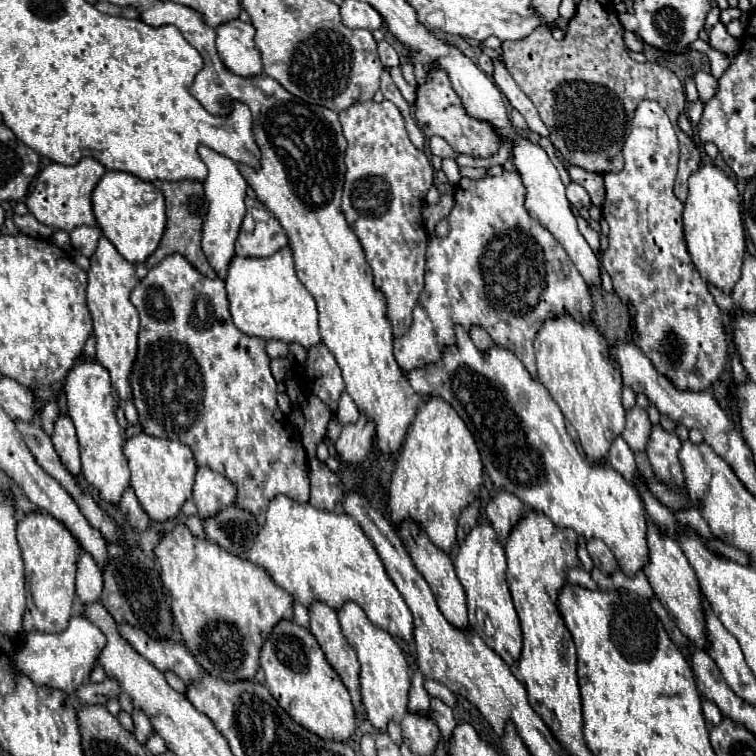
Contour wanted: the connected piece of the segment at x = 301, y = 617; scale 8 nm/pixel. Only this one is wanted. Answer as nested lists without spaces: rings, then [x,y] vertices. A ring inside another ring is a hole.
[[[294,602],[294,622],[298,622],[300,626],[306,626],[308,628],[308,620],[310,620],[310,616],[308,616],[308,608],[306,606],[302,606],[300,602]]]

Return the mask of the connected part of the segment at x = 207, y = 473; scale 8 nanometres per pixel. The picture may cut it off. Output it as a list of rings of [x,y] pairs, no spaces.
[[[198,468],[192,498],[198,508],[198,516],[202,520],[208,520],[218,510],[234,504],[234,486],[230,486],[224,474],[218,474],[210,468]]]

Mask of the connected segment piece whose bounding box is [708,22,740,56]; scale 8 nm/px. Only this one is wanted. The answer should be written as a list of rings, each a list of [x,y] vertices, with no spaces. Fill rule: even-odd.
[[[714,24],[710,30],[708,30],[708,36],[710,36],[710,46],[720,50],[720,52],[726,52],[726,54],[736,54],[736,50],[740,48],[740,42],[736,38],[732,38],[728,32],[726,32],[726,26],[724,24]]]

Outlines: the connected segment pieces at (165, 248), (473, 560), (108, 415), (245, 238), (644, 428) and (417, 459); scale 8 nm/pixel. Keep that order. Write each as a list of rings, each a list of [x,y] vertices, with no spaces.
[[[180,180],[180,182],[158,182],[158,188],[162,190],[162,194],[166,198],[166,218],[168,218],[168,222],[166,222],[166,232],[164,232],[162,242],[158,244],[156,252],[144,262],[146,268],[154,268],[168,254],[182,254],[200,274],[204,274],[206,278],[216,278],[216,272],[210,268],[204,252],[200,248],[202,222],[204,222],[206,208],[208,208],[202,184],[194,182],[194,180]]]
[[[478,524],[468,532],[458,548],[454,566],[456,576],[466,592],[470,628],[478,632],[486,646],[490,646],[506,664],[512,666],[522,654],[522,630],[506,582],[505,550],[490,524]]]
[[[80,358],[78,364],[66,376],[66,398],[68,398],[68,416],[72,418],[78,434],[82,454],[82,474],[86,482],[98,490],[102,500],[118,506],[124,490],[130,486],[130,470],[126,456],[122,454],[124,436],[114,414],[116,398],[106,368],[96,360]]]
[[[246,198],[246,208],[248,214],[244,216],[238,240],[236,240],[236,254],[238,256],[272,256],[274,252],[278,252],[282,246],[288,244],[286,232],[282,230],[280,222],[270,216],[268,222],[256,222],[250,214],[250,210],[254,206],[262,206],[258,200]]]
[[[634,406],[632,410],[626,412],[626,428],[622,432],[622,438],[628,442],[632,452],[640,452],[646,448],[650,430],[652,430],[652,424],[650,424],[648,412],[644,408]]]
[[[432,396],[416,414],[396,468],[390,480],[388,510],[394,524],[404,518],[414,518],[428,532],[430,540],[444,552],[450,554],[456,544],[456,524],[460,512],[470,506],[480,492],[484,466],[480,460],[478,446],[456,410],[442,400]]]

